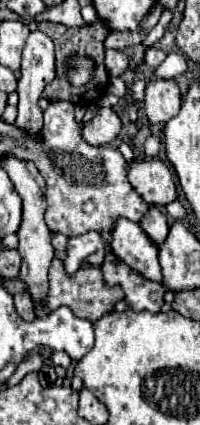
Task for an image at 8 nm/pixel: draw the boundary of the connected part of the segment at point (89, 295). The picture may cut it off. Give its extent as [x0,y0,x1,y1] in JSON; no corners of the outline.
[35,258,123,322]

